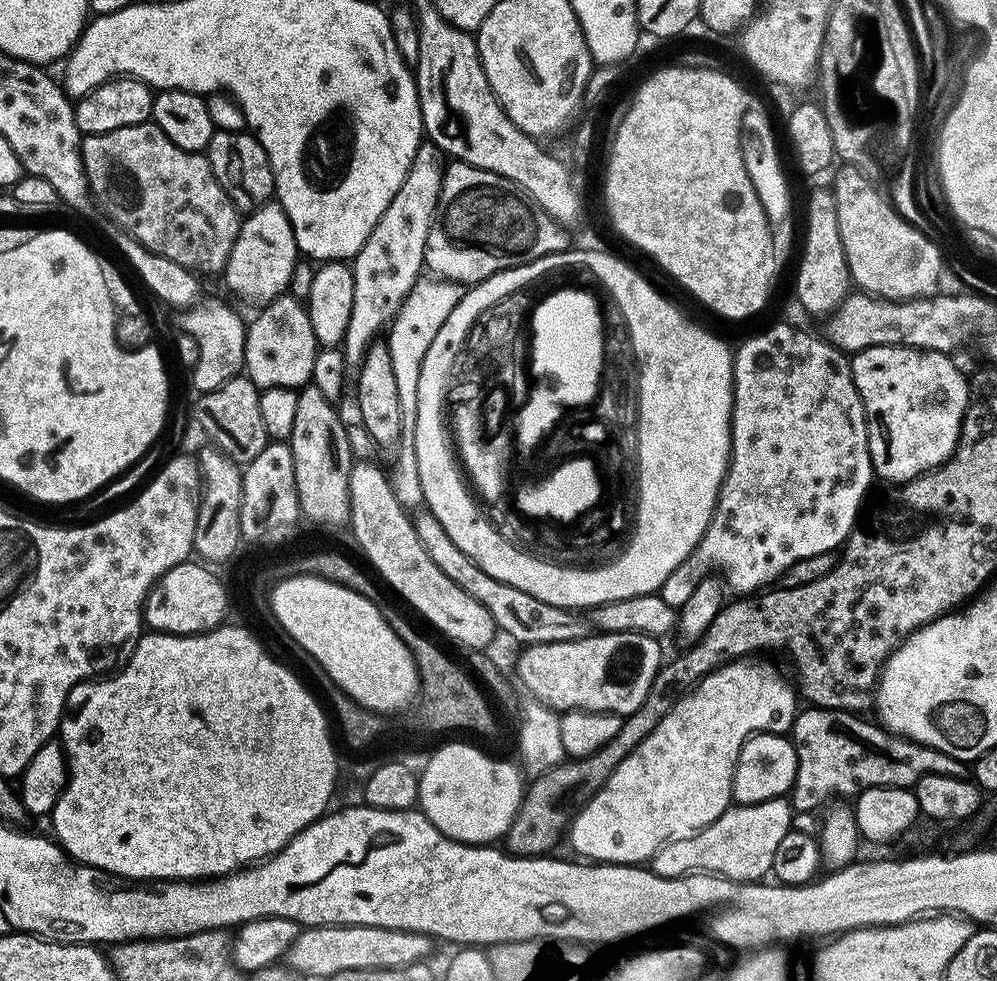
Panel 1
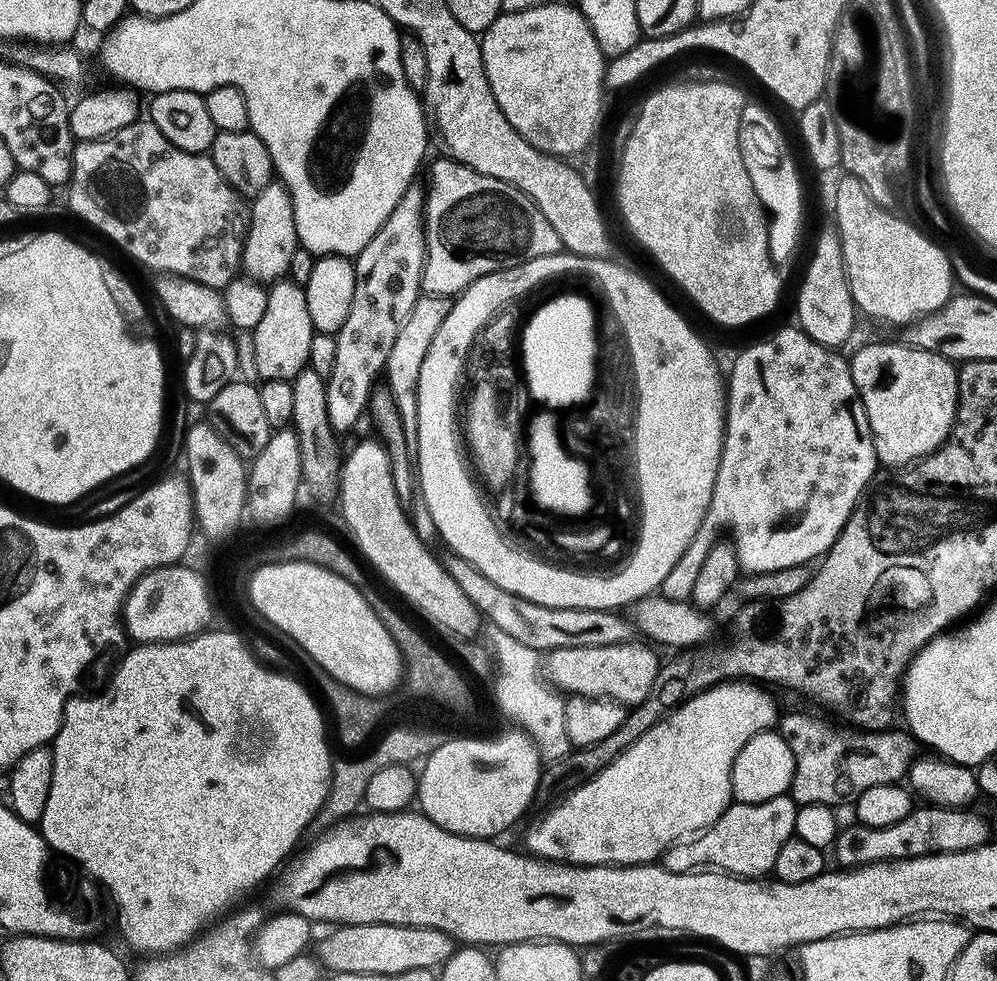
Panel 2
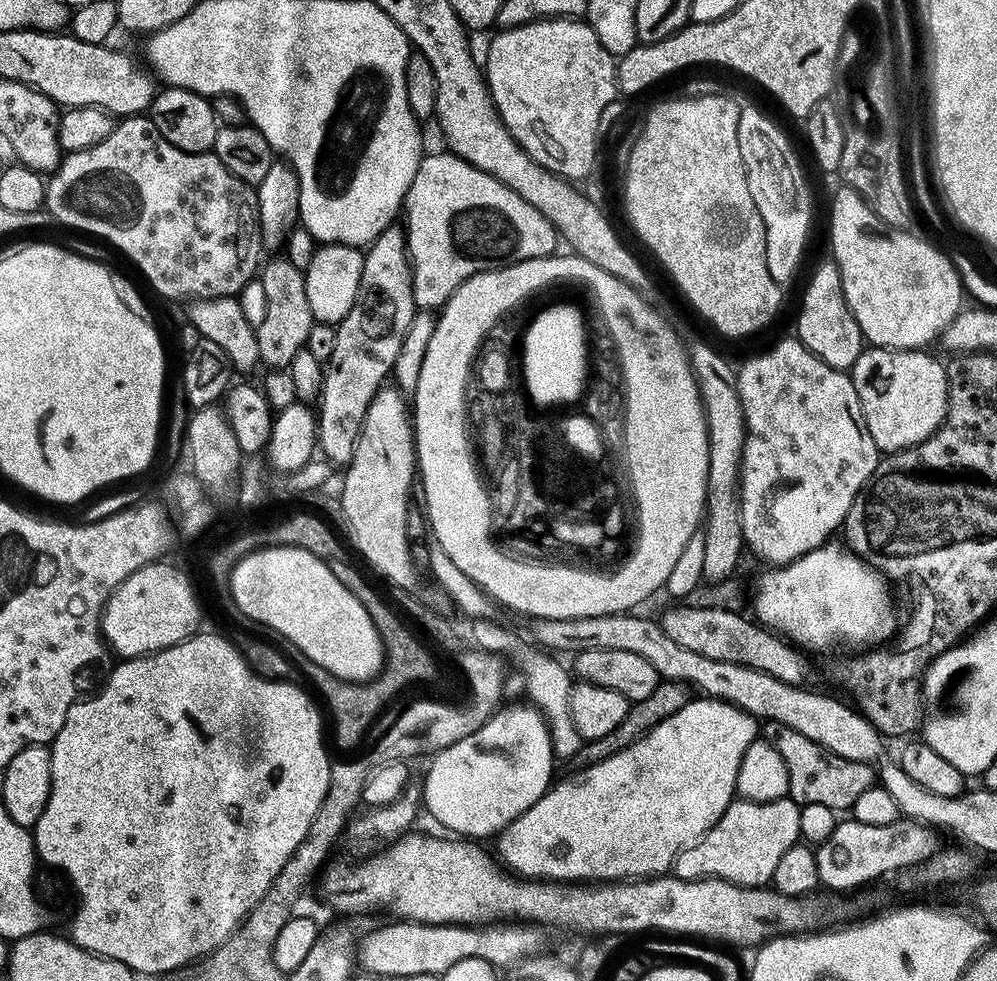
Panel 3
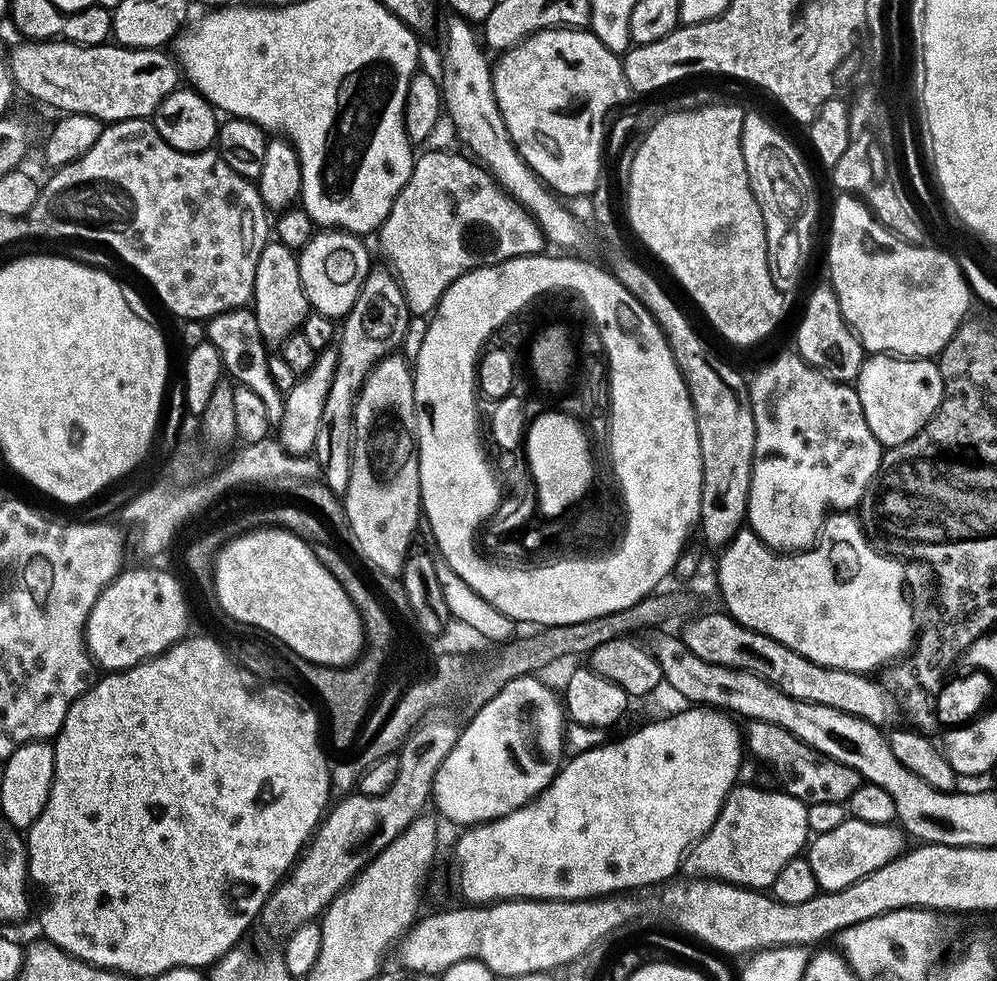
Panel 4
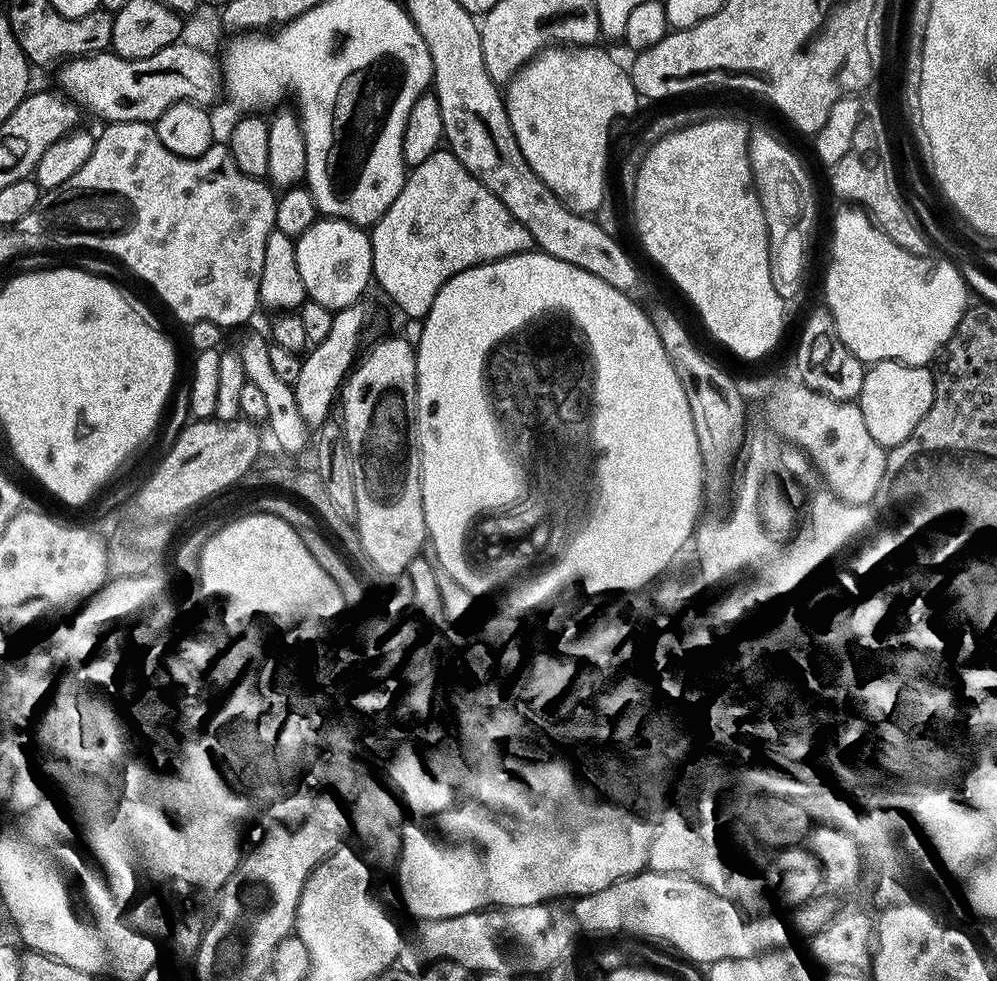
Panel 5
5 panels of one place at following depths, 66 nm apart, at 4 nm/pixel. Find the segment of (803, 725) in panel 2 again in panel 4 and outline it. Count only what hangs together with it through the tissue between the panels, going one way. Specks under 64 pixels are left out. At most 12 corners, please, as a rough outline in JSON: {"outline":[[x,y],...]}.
{"outline":[[749,720],[746,748],[805,804],[843,805],[850,766],[774,722]]}

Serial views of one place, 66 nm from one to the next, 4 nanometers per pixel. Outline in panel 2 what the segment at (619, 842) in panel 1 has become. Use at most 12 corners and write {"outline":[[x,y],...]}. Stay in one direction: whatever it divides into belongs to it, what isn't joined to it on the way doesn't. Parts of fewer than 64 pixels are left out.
{"outline":[[728,678],[559,797],[523,847],[650,864],[733,803],[777,723]]}

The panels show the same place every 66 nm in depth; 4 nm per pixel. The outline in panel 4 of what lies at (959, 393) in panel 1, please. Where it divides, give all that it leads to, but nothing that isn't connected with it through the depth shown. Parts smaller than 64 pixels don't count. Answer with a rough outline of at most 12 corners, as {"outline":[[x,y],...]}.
{"outline":[[869,355],[854,387],[885,449],[914,438],[944,393],[935,359]]}

